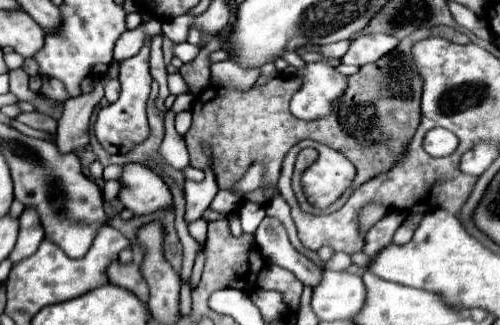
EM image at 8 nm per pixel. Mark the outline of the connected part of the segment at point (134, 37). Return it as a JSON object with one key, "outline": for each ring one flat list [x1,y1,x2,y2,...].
{"outline":[[150,20,148,24,140,24,136,30,128,30,128,32,124,32,120,38,118,38,118,42,116,42,116,48,114,48,114,58,116,60,126,60,126,58,132,58,134,54,138,54,138,50,142,48,142,44,144,44,144,38,146,36,156,36,156,34,160,34,162,30,160,30,160,20]]}

